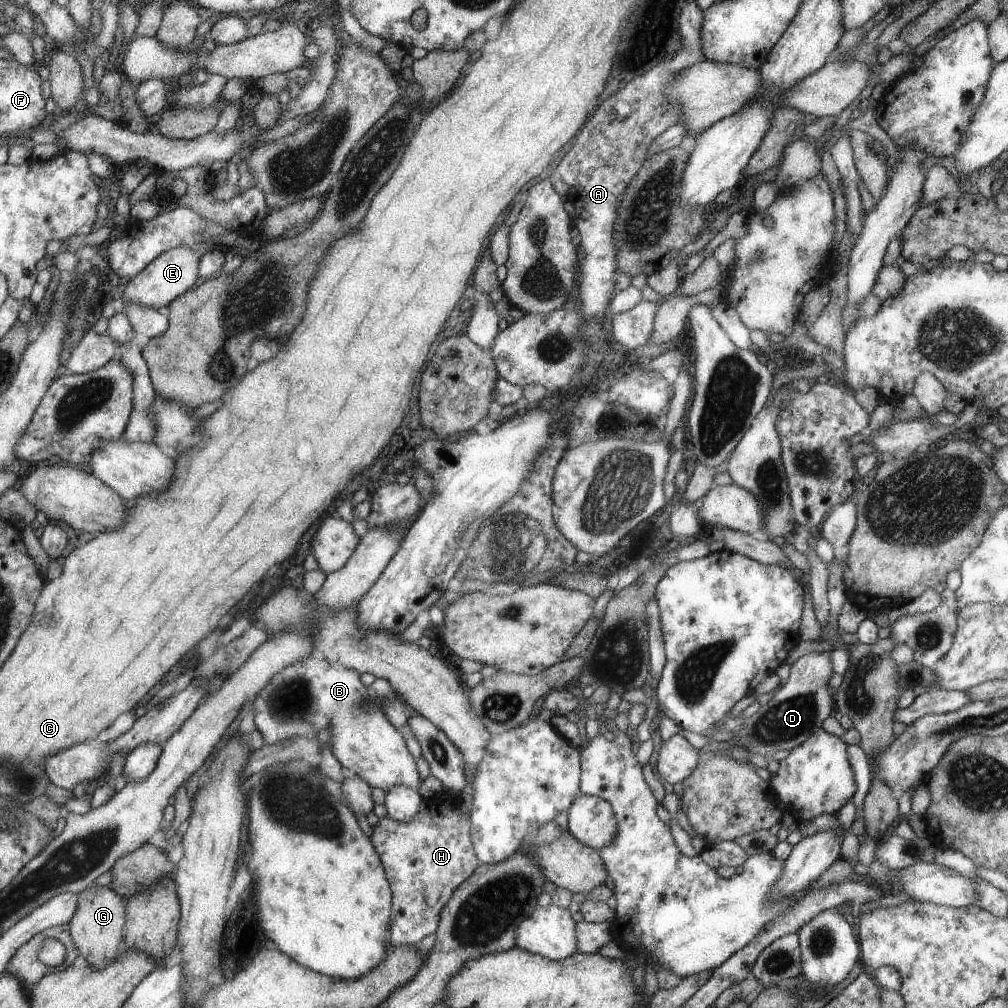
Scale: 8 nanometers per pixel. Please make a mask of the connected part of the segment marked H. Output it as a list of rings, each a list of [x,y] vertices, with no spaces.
[[[444,792],[428,799],[422,798],[419,810],[407,822],[397,822],[387,815],[369,828],[373,846],[380,855],[387,879],[391,883],[391,916],[388,918],[388,937],[392,945],[414,945],[421,938],[435,932],[443,908],[452,894],[481,864],[472,846],[469,811],[461,812],[445,804]]]

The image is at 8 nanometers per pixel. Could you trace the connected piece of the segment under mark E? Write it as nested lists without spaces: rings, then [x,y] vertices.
[[[183,245],[166,250],[151,261],[147,268],[140,270],[135,277],[131,278],[118,303],[120,301],[133,301],[153,307],[155,310],[165,306],[165,304],[171,304],[171,300],[175,296],[184,294],[199,282],[197,267],[202,255]]]

